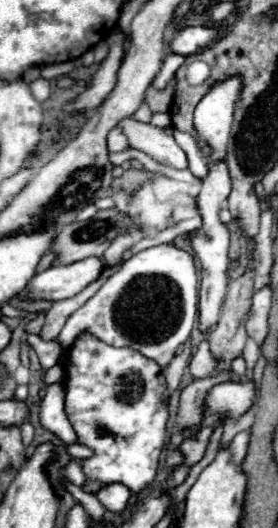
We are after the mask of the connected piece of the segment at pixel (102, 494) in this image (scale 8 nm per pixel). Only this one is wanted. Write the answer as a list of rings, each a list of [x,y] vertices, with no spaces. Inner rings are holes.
[[[108,483],[108,485],[102,485],[98,489],[98,493],[94,493],[94,497],[110,511],[124,511],[126,505],[128,505],[128,499],[130,499],[130,489],[120,485],[120,483]]]

